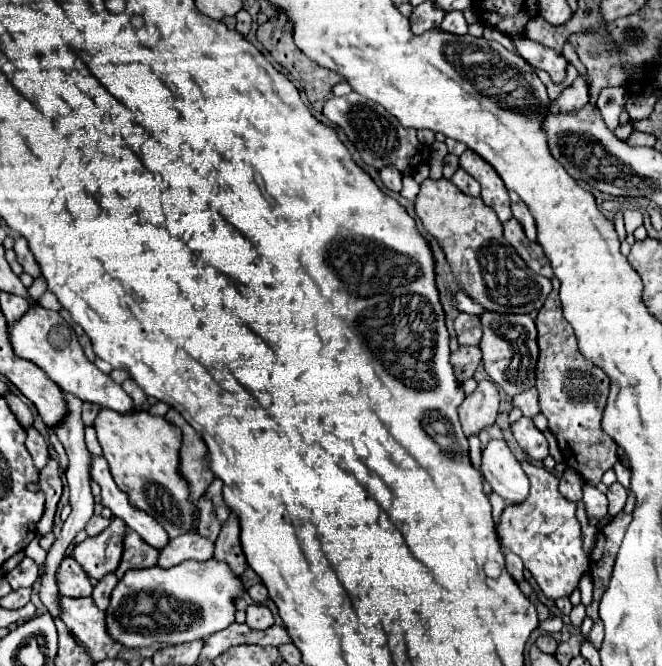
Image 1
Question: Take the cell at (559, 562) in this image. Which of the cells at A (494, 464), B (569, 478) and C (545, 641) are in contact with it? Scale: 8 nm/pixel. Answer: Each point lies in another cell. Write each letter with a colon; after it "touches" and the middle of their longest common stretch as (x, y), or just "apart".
A: touches (529, 486)
B: touches (562, 494)
C: apart

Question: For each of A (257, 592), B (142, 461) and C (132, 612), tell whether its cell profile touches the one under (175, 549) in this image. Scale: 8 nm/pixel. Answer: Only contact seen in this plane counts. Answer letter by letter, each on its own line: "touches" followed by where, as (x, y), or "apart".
A: apart
B: touches (182, 534)
C: touches (184, 561)

